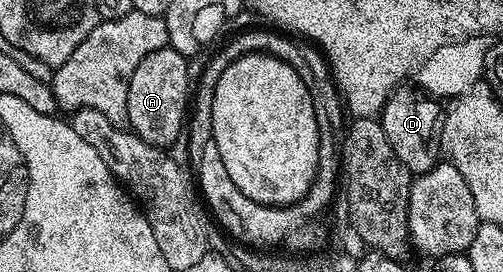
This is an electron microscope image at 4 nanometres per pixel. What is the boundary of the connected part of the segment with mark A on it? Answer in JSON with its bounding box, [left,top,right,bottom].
[128,45,192,149]

